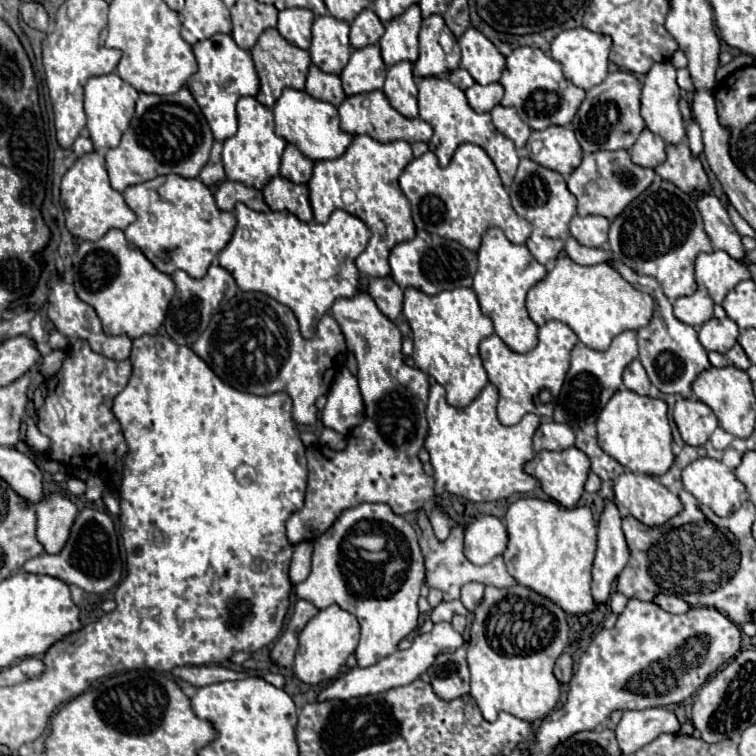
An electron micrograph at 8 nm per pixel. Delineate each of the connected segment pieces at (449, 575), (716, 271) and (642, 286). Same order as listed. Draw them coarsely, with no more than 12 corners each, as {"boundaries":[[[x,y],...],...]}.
{"boundaries":[[[418,512],[426,584],[446,602],[468,582],[512,588],[502,556],[484,566],[466,560],[466,526],[442,542]],[[722,250],[700,254],[694,265],[698,286],[712,300],[742,280],[748,268]],[[608,262],[656,302],[638,330],[640,362],[666,394],[692,396],[710,368],[698,332],[672,314],[652,276]]]}

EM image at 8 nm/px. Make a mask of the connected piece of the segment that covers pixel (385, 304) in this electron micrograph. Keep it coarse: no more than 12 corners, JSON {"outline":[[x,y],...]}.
{"outline":[[390,276],[372,278],[368,294],[386,318],[402,312],[404,292]]}

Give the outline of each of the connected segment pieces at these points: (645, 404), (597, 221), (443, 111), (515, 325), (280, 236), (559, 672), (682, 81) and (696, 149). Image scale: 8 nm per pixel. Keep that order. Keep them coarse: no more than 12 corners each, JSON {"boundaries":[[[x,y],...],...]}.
{"boundaries":[[[620,388],[600,412],[600,448],[632,472],[674,462],[664,400]],[[574,216],[570,234],[590,248],[608,242],[608,220]],[[418,82],[420,118],[434,128],[428,146],[448,166],[464,142],[484,148],[504,186],[520,156],[474,112],[460,88]],[[490,228],[472,290],[514,352],[538,344],[526,294],[548,274]],[[236,204],[218,264],[312,338],[358,292],[368,226]],[[562,652],[554,674],[560,682],[572,678],[572,656]],[[687,68],[677,70],[677,83],[682,90],[693,92]],[[696,120],[686,128],[688,146],[694,156],[704,150],[702,132]]]}

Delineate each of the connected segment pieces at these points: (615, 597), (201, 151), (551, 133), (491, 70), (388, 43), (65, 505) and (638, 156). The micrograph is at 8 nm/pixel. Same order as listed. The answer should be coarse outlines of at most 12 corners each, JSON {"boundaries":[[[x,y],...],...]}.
{"boundaries":[[[620,592],[610,596],[614,614],[624,612],[628,598]],[[188,88],[140,94],[110,184],[198,178],[214,136]],[[572,128],[532,132],[534,162],[564,176],[582,162]],[[470,26],[458,38],[462,66],[478,84],[500,80],[506,60]],[[418,6],[386,24],[380,38],[386,66],[418,60]],[[62,494],[34,504],[38,540],[46,552],[62,550],[78,508]],[[644,128],[630,148],[632,162],[656,168],[666,160],[666,142]]]}

